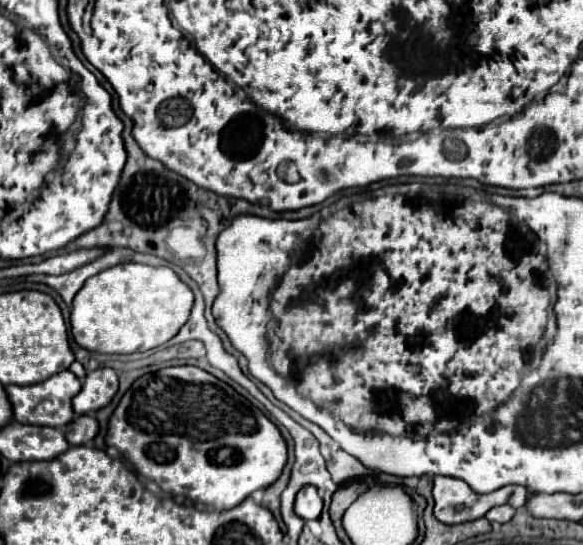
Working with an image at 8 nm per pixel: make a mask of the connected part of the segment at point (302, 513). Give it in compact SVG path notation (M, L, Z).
M305 485L295 497L295 513L305 521L309 521L309 519L317 519L321 515L321 509L323 509L323 501L319 499L317 489L313 485L311 487Z

